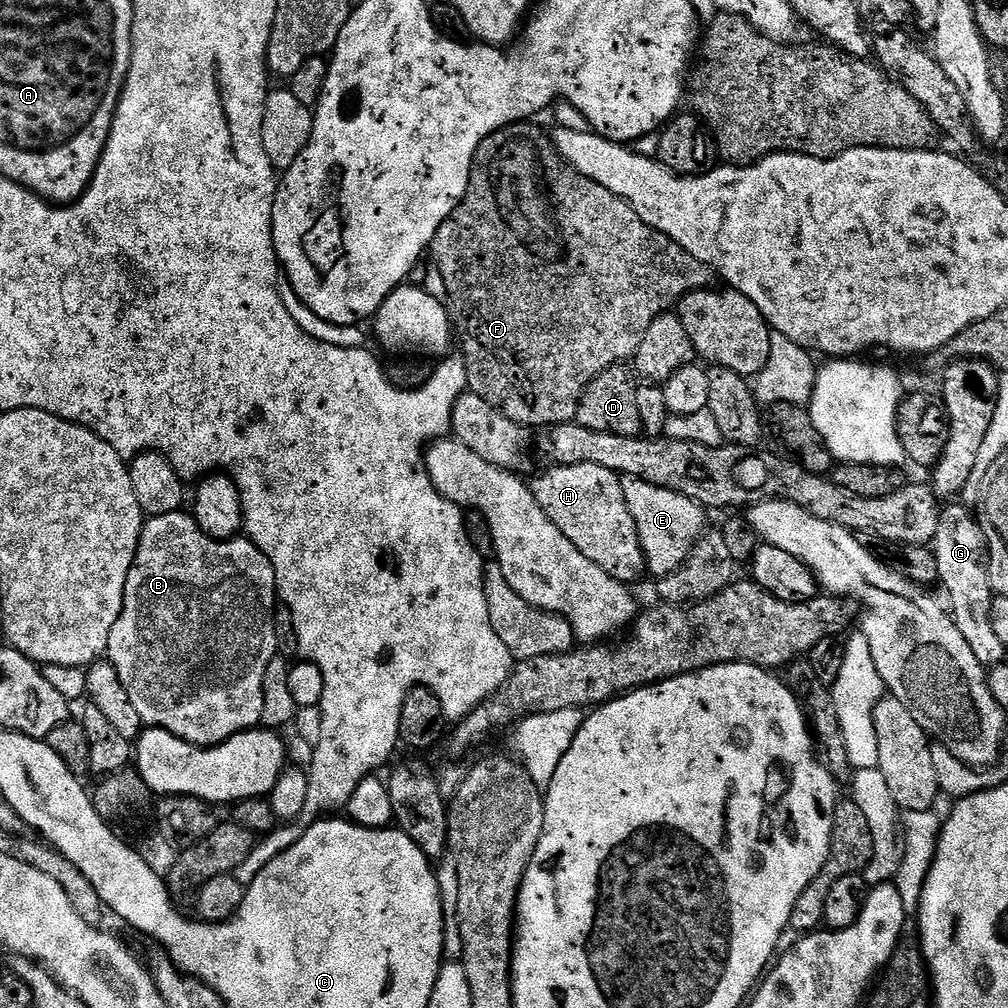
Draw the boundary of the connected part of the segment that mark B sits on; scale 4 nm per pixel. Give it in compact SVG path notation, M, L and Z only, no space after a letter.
M187 511L171 512L161 516L148 516L144 522L144 532L140 536L140 548L134 558L134 566L130 570L130 578L126 578L126 594L124 595L124 609L114 622L114 630L110 630L106 659L118 670L122 684L130 694L130 702L138 710L145 725L154 728L164 728L200 748L213 748L216 744L226 742L230 737L240 732L255 729L262 718L264 705L264 683L266 672L270 670L270 662L278 655L279 640L275 633L275 612L278 605L276 591L276 575L274 566L253 540L247 538L233 538L230 540L215 540L207 536L196 522L195 515Z

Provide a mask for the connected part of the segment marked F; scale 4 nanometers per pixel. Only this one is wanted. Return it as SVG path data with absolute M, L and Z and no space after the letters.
M536 122L512 124L501 132L486 137L480 144L476 160L472 163L472 181L468 193L450 214L450 218L442 222L438 234L432 239L430 256L436 259L436 268L444 279L444 288L452 295L452 300L460 311L460 317L455 317L454 324L459 335L460 332L464 335L462 359L468 371L470 391L490 402L490 406L497 408L506 418L522 426L573 423L590 382L594 382L594 378L598 378L598 374L608 368L631 361L642 346L642 338L646 338L646 330L650 330L650 322L654 322L654 318L671 313L689 292L710 288L714 284L714 273L710 265L696 260L694 254L690 254L678 242L651 228L628 201L618 198L618 194L568 164L557 150L555 139L549 133L547 136Z

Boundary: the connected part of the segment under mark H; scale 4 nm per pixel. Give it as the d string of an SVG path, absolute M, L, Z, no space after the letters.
M561 464L549 467L549 472L544 472L536 481L531 481L532 497L542 506L542 510L606 574L610 574L616 580L629 586L635 585L635 580L640 580L648 572L648 559L644 556L642 542L638 534L638 526L634 522L634 514L630 514L630 506L626 504L624 493L624 480L616 473L606 470L606 466L590 466L589 464Z

